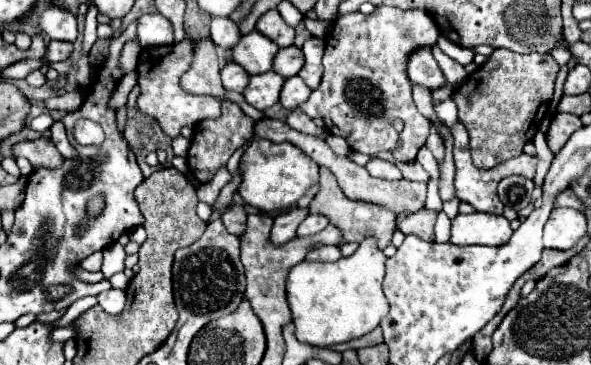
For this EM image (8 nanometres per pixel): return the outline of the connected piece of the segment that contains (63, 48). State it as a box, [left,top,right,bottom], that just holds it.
[48,40,72,62]

